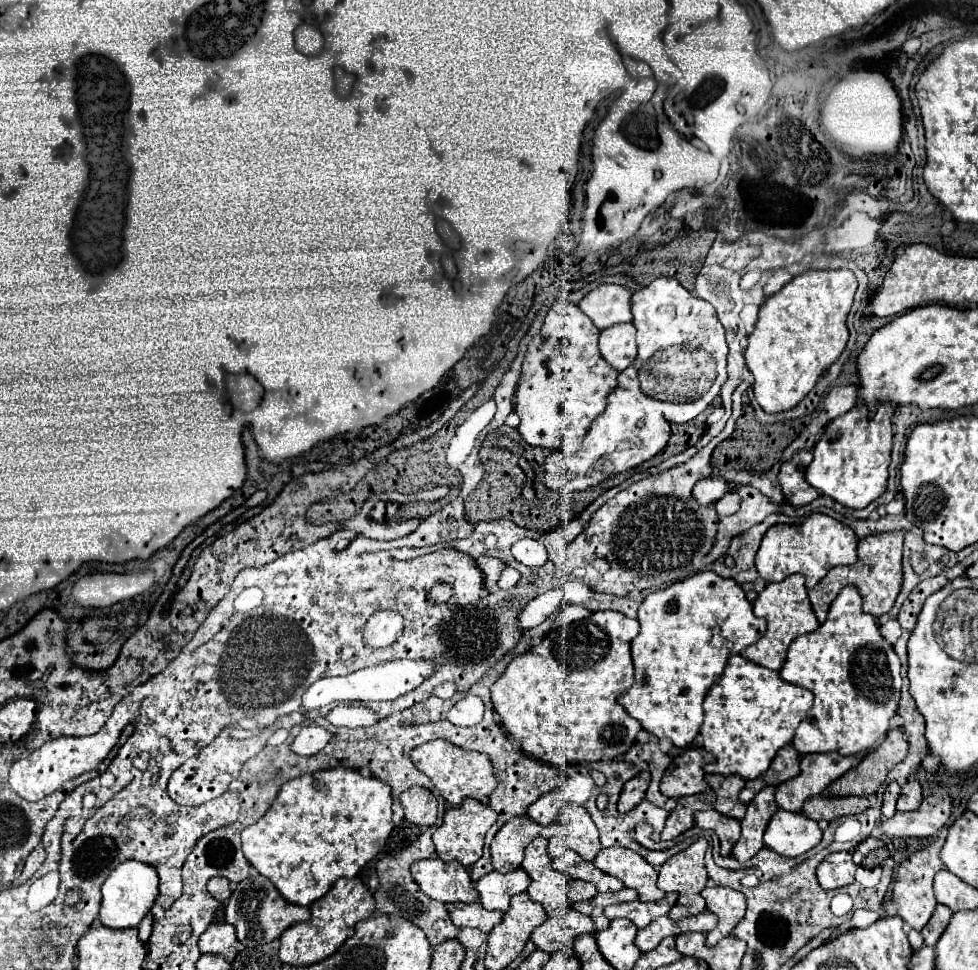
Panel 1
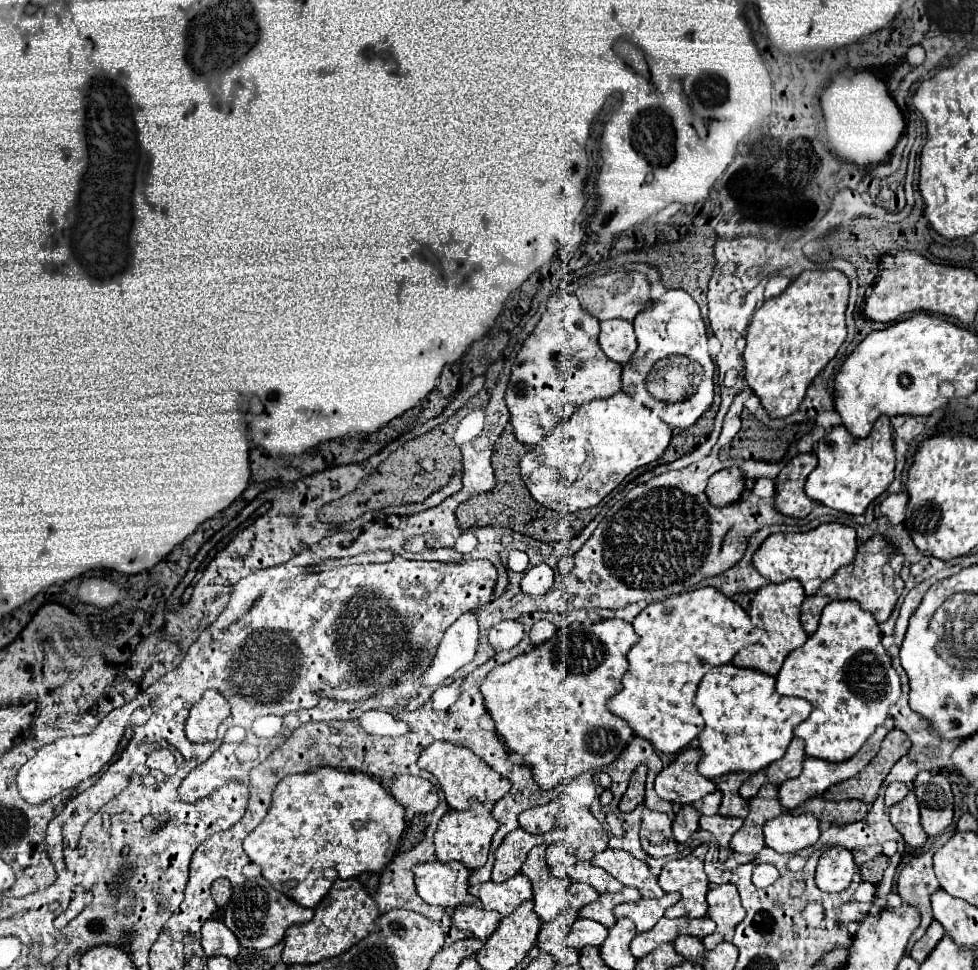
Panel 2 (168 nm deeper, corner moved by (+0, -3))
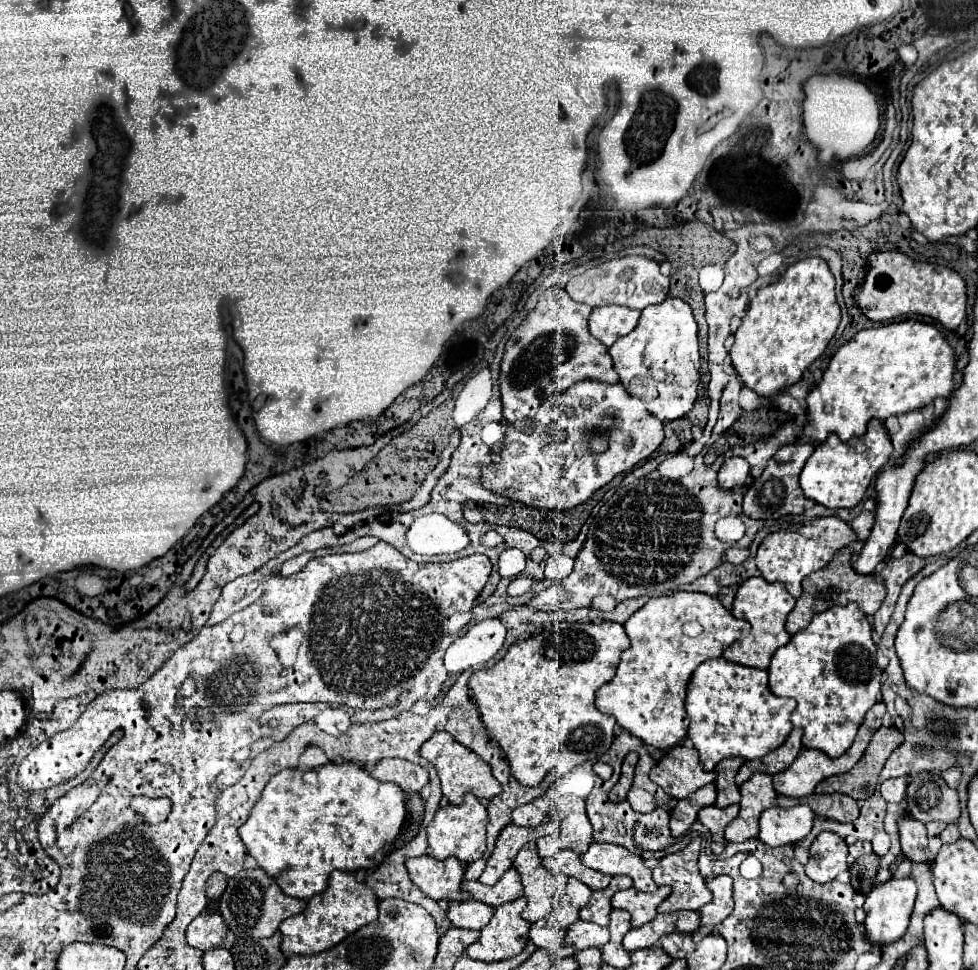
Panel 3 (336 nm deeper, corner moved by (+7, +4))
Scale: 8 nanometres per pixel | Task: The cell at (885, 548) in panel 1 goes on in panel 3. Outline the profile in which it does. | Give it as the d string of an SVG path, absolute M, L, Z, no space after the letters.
M855 541L853 545L847 545L847 547L839 549L833 555L831 563L827 563L827 567L823 567L817 573L811 573L811 575L807 575L807 579L803 579L803 595L797 599L797 605L789 613L787 623L785 623L785 629L787 629L789 635L795 635L797 631L805 629L811 623L813 615L823 613L833 605L847 605L849 601L855 601L867 615L873 615L881 607L881 603L885 599L885 585L877 583L873 575L859 575L857 571L851 569L849 557L855 551L859 551L861 547L863 547L863 541Z

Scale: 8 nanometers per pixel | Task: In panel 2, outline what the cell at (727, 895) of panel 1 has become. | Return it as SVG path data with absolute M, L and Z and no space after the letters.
M722 884L708 890L708 916L716 922L716 930L702 940L706 950L714 950L714 946L744 920L746 912L740 904L740 896L734 884Z

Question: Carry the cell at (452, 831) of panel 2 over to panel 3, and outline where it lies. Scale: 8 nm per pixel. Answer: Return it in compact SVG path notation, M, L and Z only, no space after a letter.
M467 793L461 805L445 805L441 807L433 821L427 827L427 839L429 839L429 855L435 859L447 859L447 857L457 857L463 863L473 863L481 859L485 853L485 829L487 829L487 809L481 805L481 801L473 795Z

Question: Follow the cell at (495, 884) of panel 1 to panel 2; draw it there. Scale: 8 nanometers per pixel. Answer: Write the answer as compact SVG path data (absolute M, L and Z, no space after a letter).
M516 874L502 884L494 884L490 880L470 886L470 894L480 898L484 910L496 910L502 916L510 916L518 904L532 900L532 884L524 874Z

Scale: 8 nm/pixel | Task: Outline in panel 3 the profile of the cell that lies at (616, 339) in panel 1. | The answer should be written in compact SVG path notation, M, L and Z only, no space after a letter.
M621 305L595 307L589 315L591 335L597 337L603 345L611 347L619 337L631 333L639 321L641 311L633 311Z

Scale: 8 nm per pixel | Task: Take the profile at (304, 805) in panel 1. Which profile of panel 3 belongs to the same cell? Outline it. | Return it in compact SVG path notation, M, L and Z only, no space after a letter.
M353 761L327 763L304 774L299 769L283 769L267 781L261 799L251 809L247 821L239 827L239 837L245 843L247 853L253 855L257 865L279 883L285 895L307 901L327 889L329 875L335 869L357 871L379 867L393 851L389 845L393 845L395 837L399 835L405 813L405 793L399 789L399 785L377 781Z

